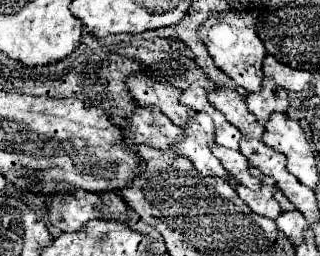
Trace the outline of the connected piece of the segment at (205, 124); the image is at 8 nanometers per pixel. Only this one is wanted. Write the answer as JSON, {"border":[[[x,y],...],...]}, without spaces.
{"border":[[[196,114],[196,116],[198,118],[194,118],[184,128],[186,140],[178,142],[176,150],[182,156],[190,158],[200,174],[218,176],[218,178],[228,180],[232,186],[238,186],[240,182],[232,174],[228,174],[224,170],[224,166],[220,164],[220,160],[212,154],[212,148],[210,148],[214,144],[214,122],[212,122],[212,118],[208,118],[208,114]]]}

